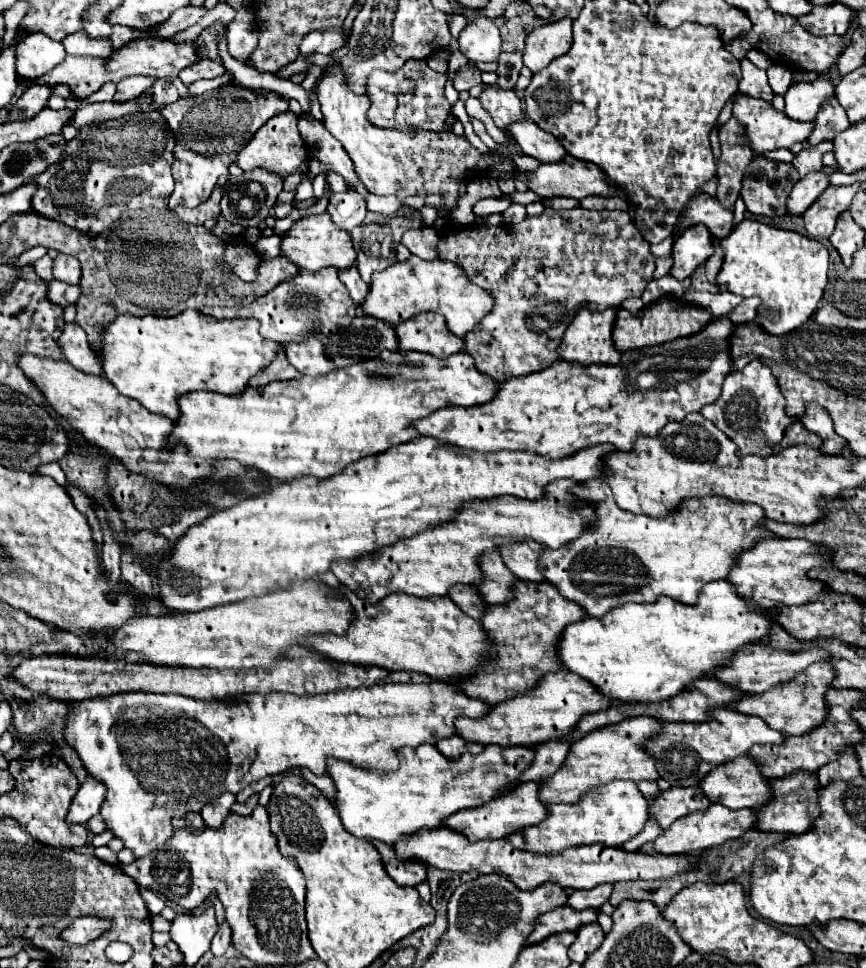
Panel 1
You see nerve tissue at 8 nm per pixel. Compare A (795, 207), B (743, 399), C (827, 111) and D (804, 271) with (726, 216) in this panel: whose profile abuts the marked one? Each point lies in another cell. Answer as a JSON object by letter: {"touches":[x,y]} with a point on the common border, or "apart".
{"A":"apart","B":"apart","C":"apart","D":{"touches":[728,235]}}

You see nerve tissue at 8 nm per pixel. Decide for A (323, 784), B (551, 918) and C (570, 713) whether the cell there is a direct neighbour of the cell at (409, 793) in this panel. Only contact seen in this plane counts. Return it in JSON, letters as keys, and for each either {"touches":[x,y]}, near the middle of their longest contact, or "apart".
{"A":{"touches":[333,785]},"B":"apart","C":{"touches":[492,744]}}

